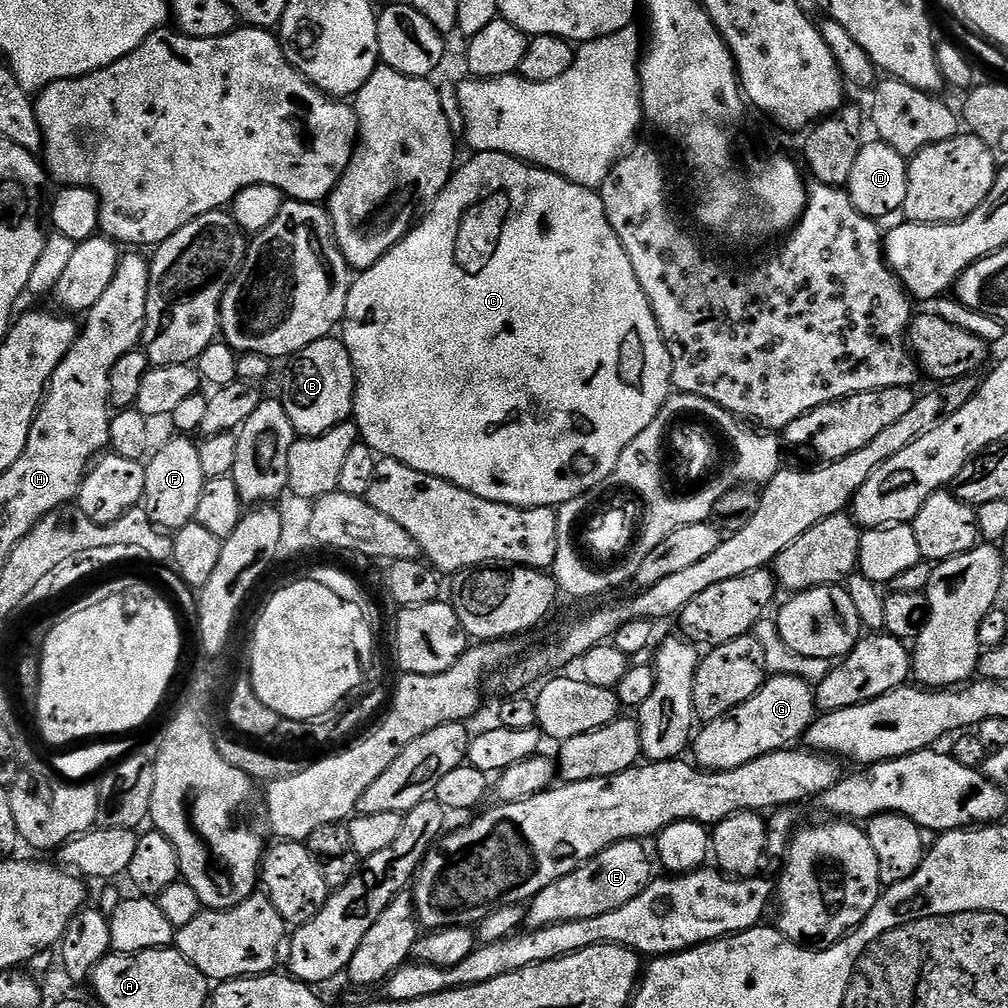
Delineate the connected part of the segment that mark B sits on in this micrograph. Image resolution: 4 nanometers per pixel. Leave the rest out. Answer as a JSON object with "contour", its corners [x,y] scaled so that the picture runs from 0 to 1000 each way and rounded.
{"contour":[[[340,336],[313,337],[294,350],[289,361],[286,386],[280,392],[280,400],[284,411],[288,411],[295,434],[323,431],[323,427],[342,420],[350,412],[353,403],[353,364]]]}

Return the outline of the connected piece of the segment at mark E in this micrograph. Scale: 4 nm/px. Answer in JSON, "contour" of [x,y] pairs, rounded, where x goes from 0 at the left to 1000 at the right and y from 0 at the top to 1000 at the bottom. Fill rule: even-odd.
{"contour":[[[615,833],[609,839],[605,839],[601,843],[597,843],[596,845],[594,845],[594,847],[592,847],[592,849],[582,853],[582,855],[580,855],[577,859],[573,859],[572,861],[570,861],[565,867],[562,867],[558,871],[554,871],[546,879],[542,879],[539,883],[537,883],[536,886],[534,886],[532,889],[528,890],[526,896],[523,898],[523,901],[522,901],[522,917],[523,917],[523,920],[525,922],[541,921],[542,919],[546,919],[547,917],[553,917],[554,915],[569,915],[573,911],[590,911],[590,909],[593,908],[593,907],[605,907],[605,903],[613,903],[613,899],[621,899],[621,895],[625,895],[625,891],[633,891],[633,887],[637,887],[637,883],[641,883],[641,879],[643,877],[646,877],[648,872],[649,872],[649,866],[647,866],[647,853],[648,853],[648,850],[645,848],[645,845],[644,845],[645,850],[643,850],[643,845],[642,845],[641,842],[638,841],[639,839],[640,838],[638,836],[636,836],[636,834],[633,834],[633,833]]]}

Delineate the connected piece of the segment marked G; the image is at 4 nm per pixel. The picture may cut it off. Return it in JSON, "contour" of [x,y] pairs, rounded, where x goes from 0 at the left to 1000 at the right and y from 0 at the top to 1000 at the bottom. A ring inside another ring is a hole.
{"contour":[[[763,670],[748,692],[736,696],[736,700],[728,700],[716,712],[701,715],[689,727],[689,757],[699,766],[732,764],[732,760],[740,760],[740,756],[748,756],[756,748],[789,739],[810,709],[810,688],[805,678],[790,671]]]}

